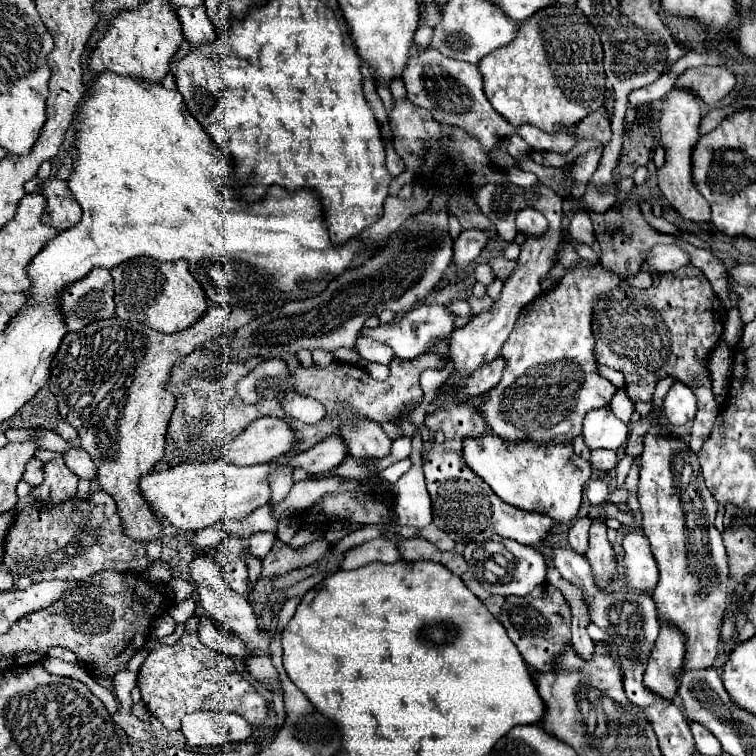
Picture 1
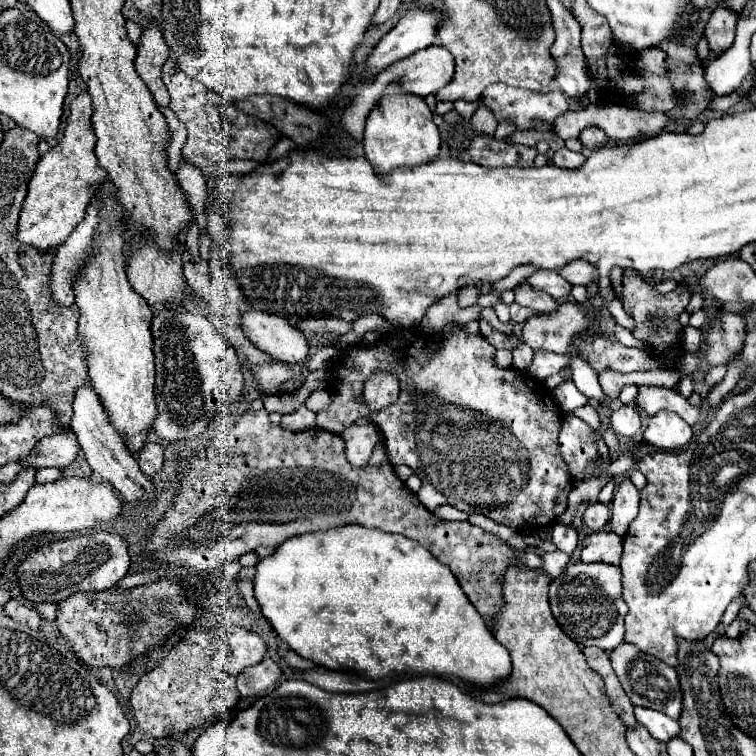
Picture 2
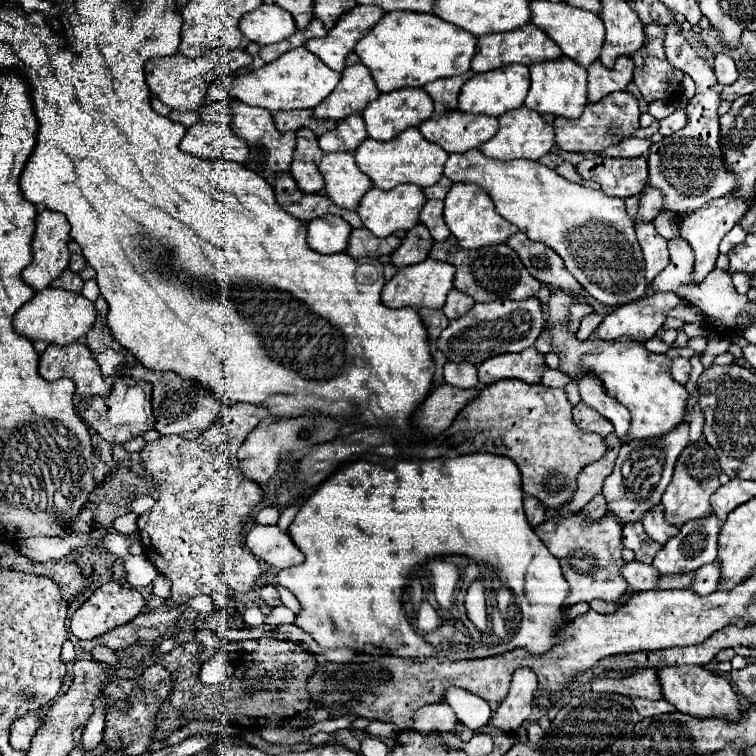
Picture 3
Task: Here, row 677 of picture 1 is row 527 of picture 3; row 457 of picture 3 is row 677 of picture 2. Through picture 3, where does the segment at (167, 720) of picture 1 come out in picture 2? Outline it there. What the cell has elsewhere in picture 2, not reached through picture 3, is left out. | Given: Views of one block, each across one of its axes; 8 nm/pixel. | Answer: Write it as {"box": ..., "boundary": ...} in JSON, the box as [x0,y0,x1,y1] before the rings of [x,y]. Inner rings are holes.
{"box":[130,626,266,738],"boundary":[[[222,626],[222,628],[190,628],[164,656],[162,664],[140,678],[130,694],[130,706],[134,710],[134,718],[138,726],[152,734],[154,738],[164,738],[170,732],[186,734],[192,728],[204,726],[206,722],[214,722],[220,714],[236,708],[240,694],[236,690],[236,676],[248,668],[258,664],[264,658],[266,644],[260,634],[250,632],[242,626]]]}

